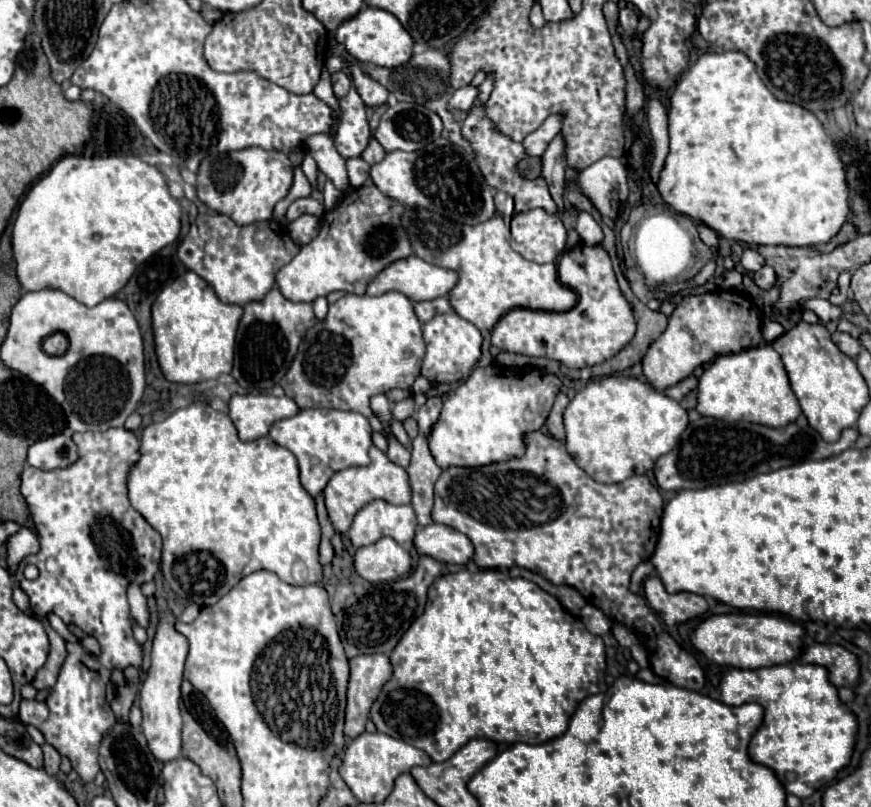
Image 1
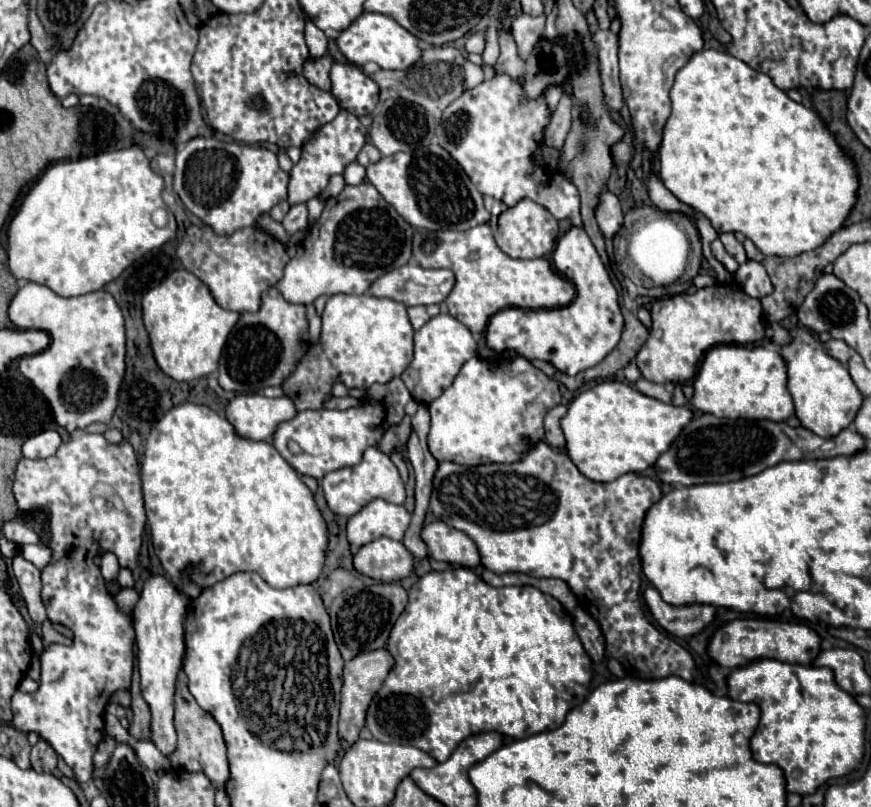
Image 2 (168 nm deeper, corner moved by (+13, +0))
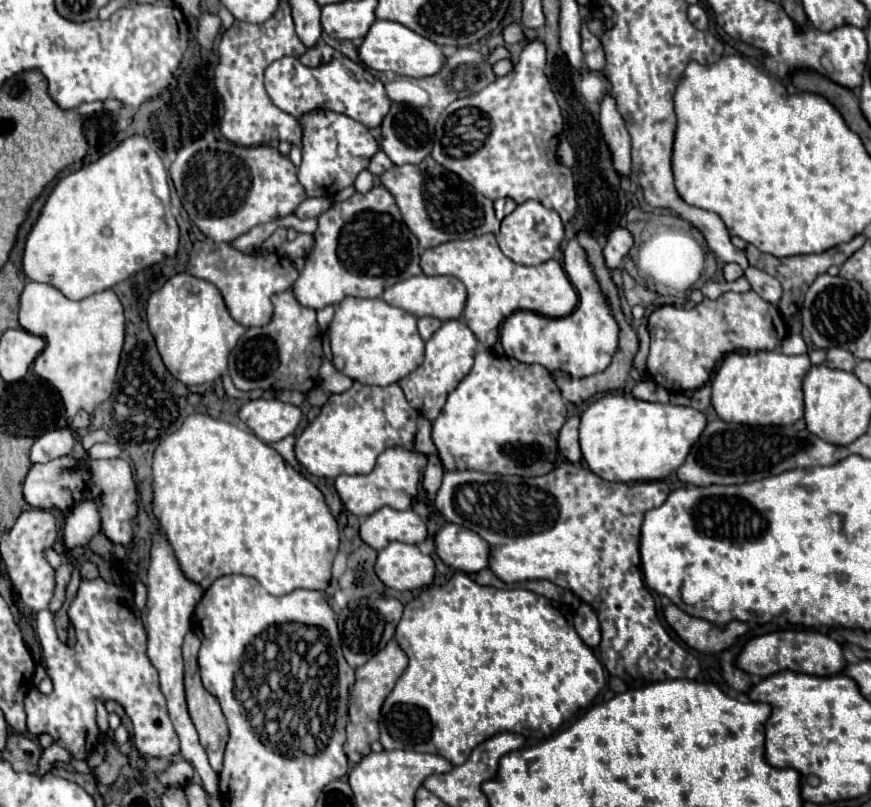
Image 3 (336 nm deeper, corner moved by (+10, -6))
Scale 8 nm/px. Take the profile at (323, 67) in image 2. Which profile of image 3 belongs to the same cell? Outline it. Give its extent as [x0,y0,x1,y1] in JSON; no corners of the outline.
[299,40,335,68]

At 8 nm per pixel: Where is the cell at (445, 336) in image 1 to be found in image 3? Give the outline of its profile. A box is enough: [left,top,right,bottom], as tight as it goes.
[399,320,477,420]

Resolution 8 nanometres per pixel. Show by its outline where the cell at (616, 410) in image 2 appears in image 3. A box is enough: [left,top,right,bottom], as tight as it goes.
[579,394,705,482]

